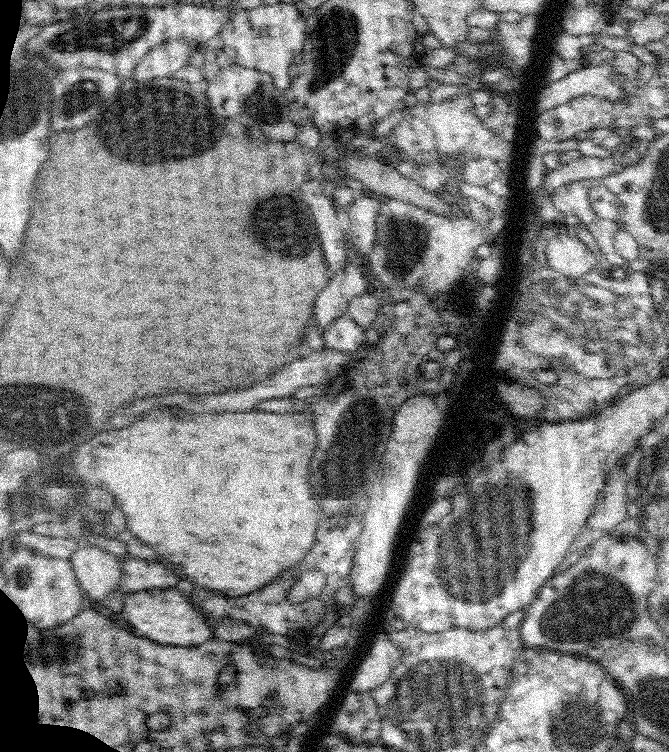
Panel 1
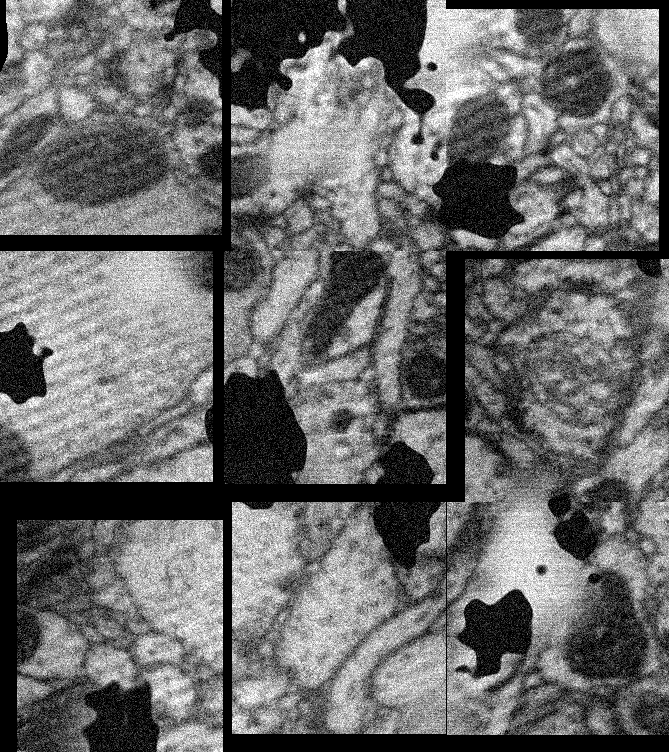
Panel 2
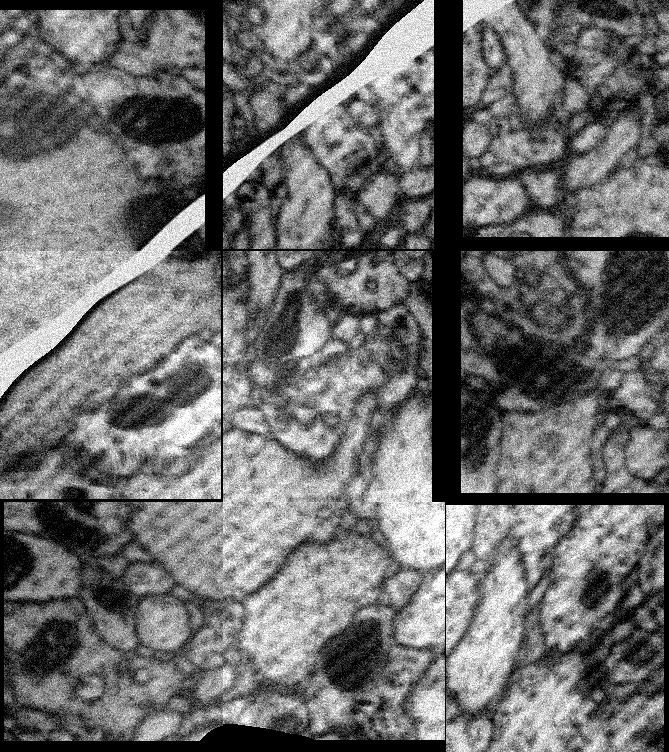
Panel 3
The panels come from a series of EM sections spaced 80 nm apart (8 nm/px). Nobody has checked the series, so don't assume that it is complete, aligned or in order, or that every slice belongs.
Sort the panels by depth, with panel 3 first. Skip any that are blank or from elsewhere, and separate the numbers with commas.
3, 2, 1

